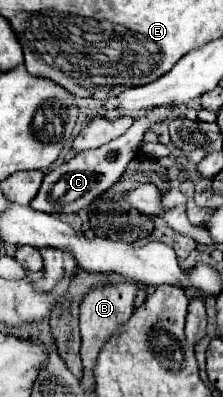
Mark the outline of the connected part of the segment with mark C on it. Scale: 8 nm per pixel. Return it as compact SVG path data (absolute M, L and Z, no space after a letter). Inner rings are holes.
M160 105L160 107L154 107L148 111L148 115L136 119L132 123L132 127L120 135L118 139L102 145L102 147L96 147L96 149L86 149L86 151L80 151L76 157L72 157L70 161L58 165L54 171L50 171L44 181L42 181L42 187L36 195L36 199L30 203L32 209L36 211L44 211L44 213L76 213L84 207L88 207L96 197L100 197L104 191L108 191L114 183L120 181L126 165L136 157L138 153L138 145L142 143L144 139L144 131L152 129L156 123L160 121L166 121L174 111L178 111L176 105ZM52 185L54 185L54 201L50 199L50 191L52 191Z

